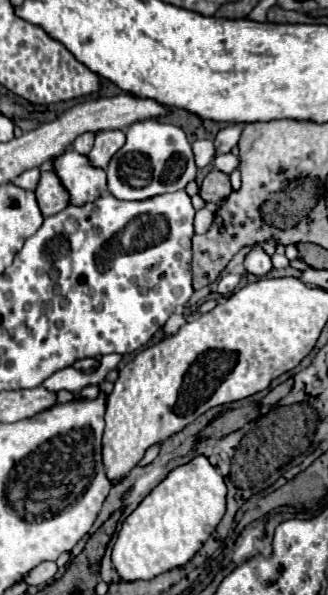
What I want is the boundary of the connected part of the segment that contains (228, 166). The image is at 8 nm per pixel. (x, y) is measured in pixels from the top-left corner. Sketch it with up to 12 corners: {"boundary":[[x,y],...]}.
{"boundary":[[232,153],[216,155],[213,165],[218,171],[230,175],[238,159]]}

